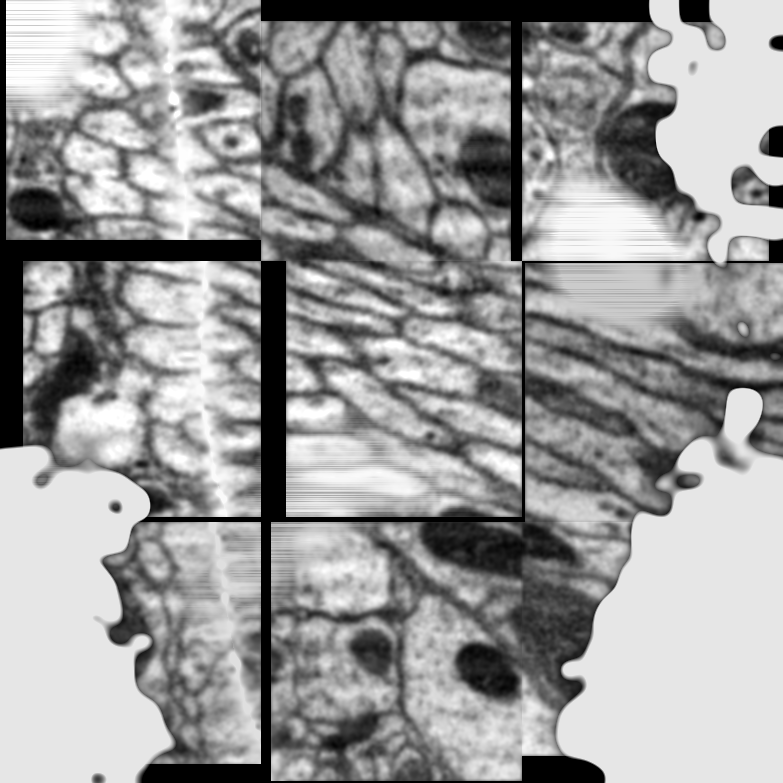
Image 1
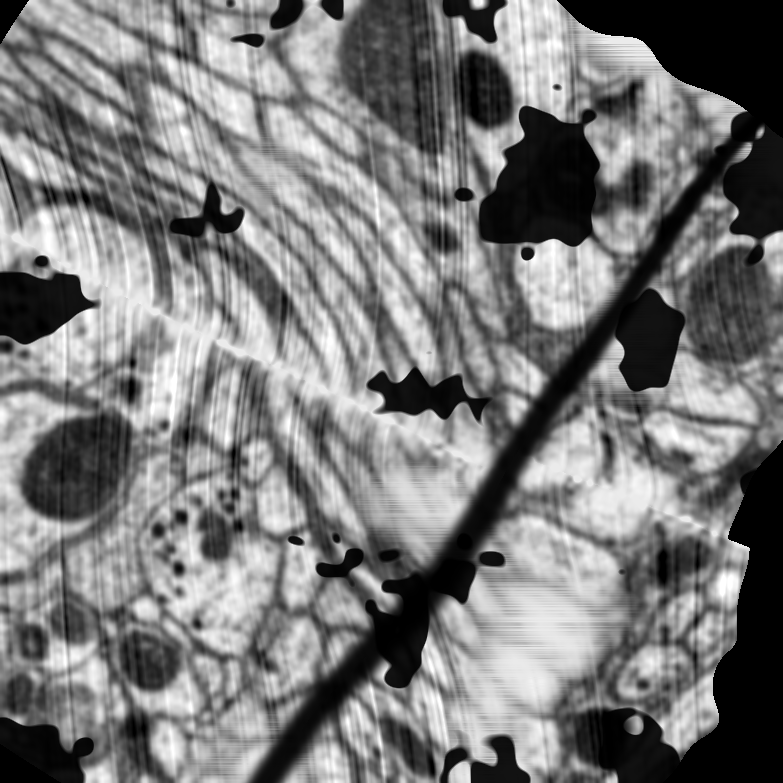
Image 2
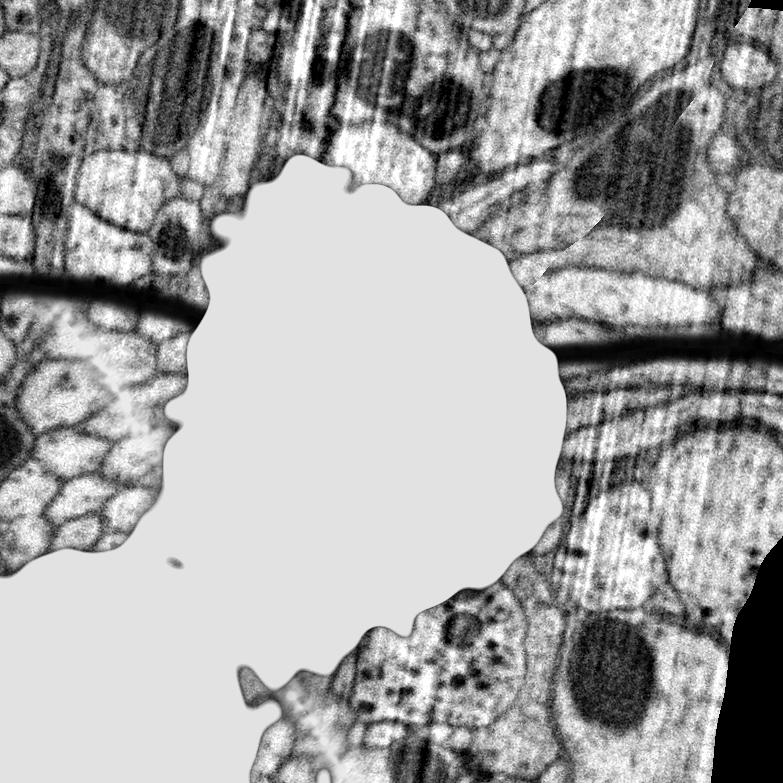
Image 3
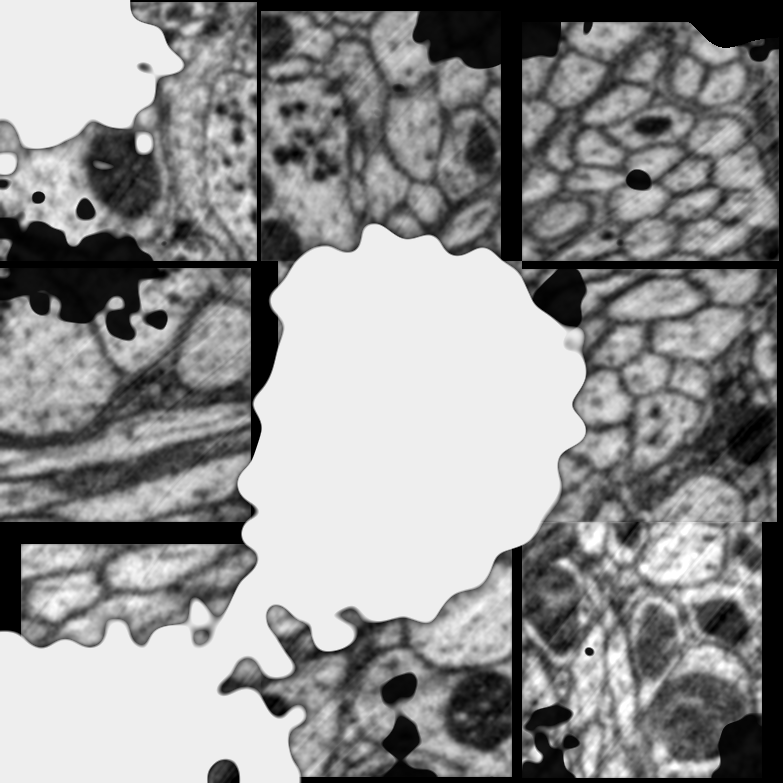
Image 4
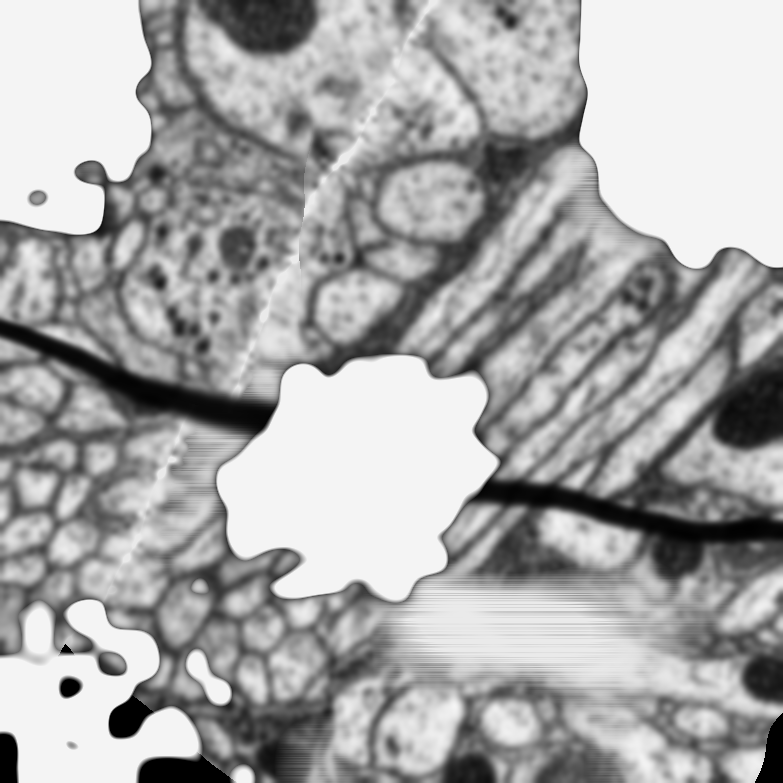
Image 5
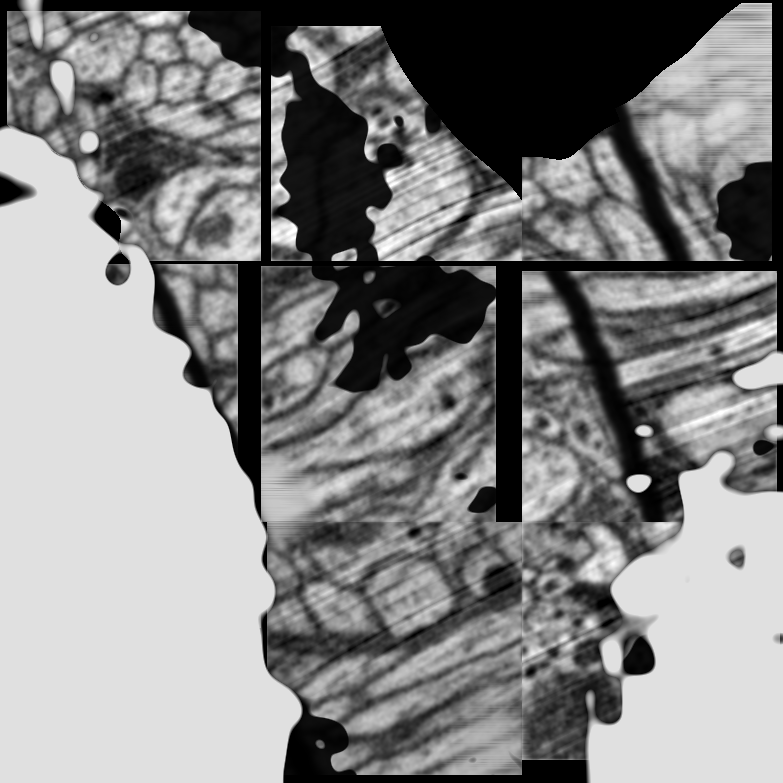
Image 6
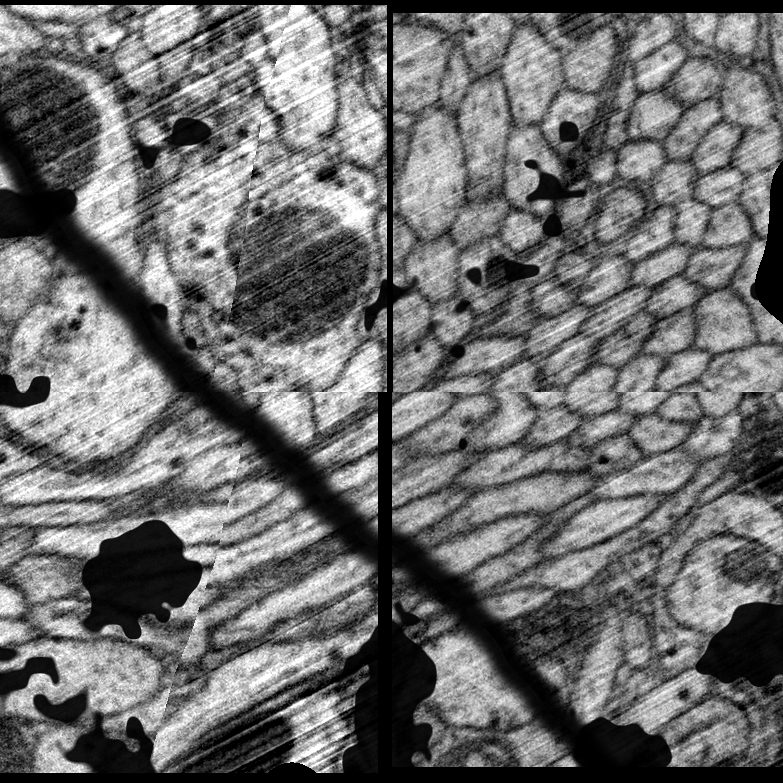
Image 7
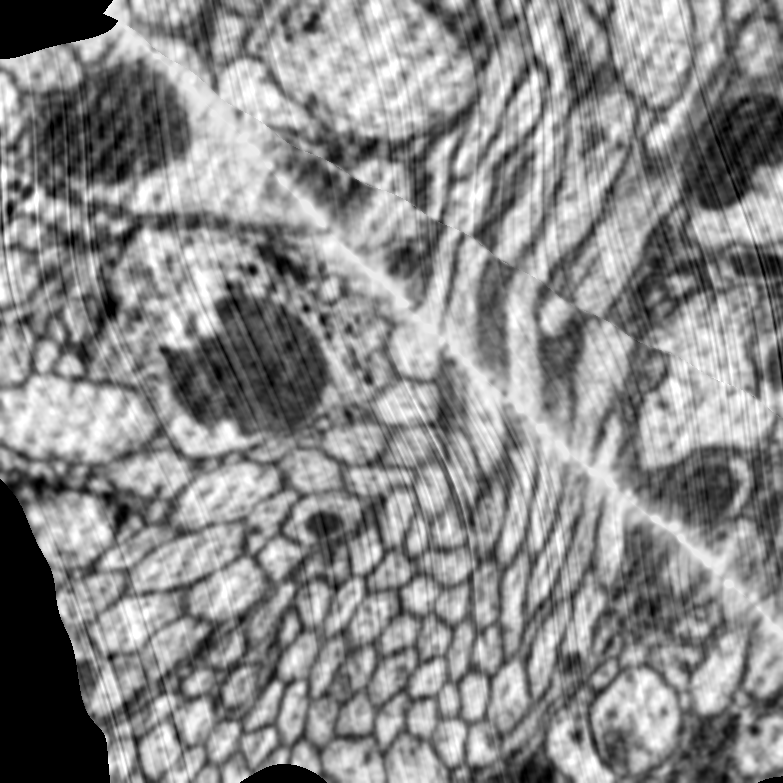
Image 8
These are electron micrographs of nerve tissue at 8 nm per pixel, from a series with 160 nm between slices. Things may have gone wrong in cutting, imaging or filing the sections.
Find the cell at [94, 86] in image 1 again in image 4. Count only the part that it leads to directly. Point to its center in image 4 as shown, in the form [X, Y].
[725, 84]

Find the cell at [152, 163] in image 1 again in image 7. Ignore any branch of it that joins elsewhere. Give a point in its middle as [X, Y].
[715, 151]

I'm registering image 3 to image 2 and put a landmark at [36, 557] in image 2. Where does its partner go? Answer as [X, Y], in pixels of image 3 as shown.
[581, 781]

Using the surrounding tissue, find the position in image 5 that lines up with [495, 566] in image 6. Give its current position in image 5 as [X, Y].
[440, 253]

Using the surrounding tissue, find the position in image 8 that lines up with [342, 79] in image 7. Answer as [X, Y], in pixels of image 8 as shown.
[66, 467]

